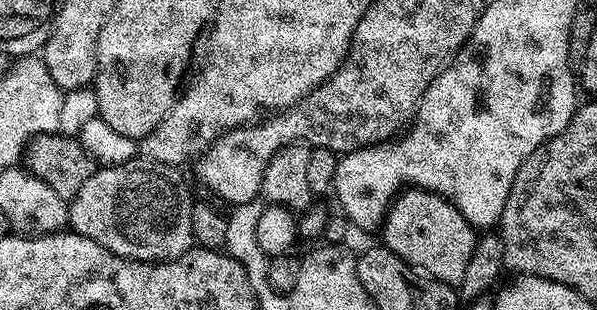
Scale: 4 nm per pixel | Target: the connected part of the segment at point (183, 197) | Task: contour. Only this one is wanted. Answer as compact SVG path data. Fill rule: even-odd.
M133 159L121 165L105 165L97 168L86 179L82 191L68 206L68 225L71 232L86 239L94 239L106 251L124 258L126 261L146 261L159 263L173 261L193 248L192 207L194 197L188 194L181 170L175 165L158 163L147 159Z

